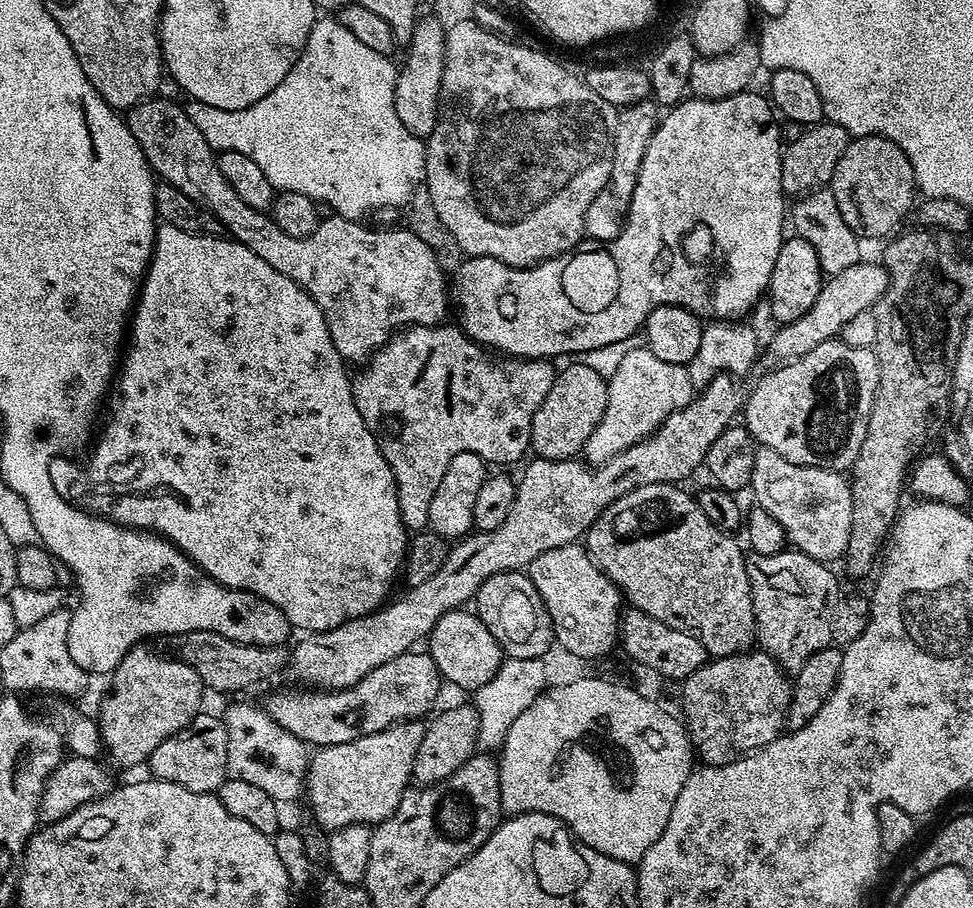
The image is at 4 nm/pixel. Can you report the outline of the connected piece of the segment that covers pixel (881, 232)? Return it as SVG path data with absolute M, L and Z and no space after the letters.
M881 136L849 139L842 158L838 158L838 166L834 166L830 191L846 226L865 241L876 240L879 236L891 237L918 200L914 170L906 154L897 144Z

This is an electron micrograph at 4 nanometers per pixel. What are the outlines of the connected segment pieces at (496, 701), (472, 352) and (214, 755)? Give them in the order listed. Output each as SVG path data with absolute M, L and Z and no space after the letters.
M534 658L505 659L498 674L494 674L494 678L486 682L486 686L474 693L474 707L478 714L478 745L481 749L503 749L506 734L510 726L514 726L514 718L518 718L518 714L522 714L522 710L526 710L526 706L530 706L534 698L541 696L549 683L544 663L543 659Z
M448 322L422 326L417 324L409 326L390 337L386 343L376 350L373 356L368 357L364 368L360 373L351 377L352 397L354 406L358 406L358 414L362 414L362 422L374 434L390 470L394 474L396 483L396 497L398 498L398 510L404 523L404 527L409 530L424 530L428 528L428 519L430 518L430 498L434 498L434 490L438 490L438 482L442 482L442 474L446 474L446 466L450 466L450 461L457 454L463 452L477 452L480 457L489 465L495 464L516 464L524 455L529 455L532 443L530 442L530 426L534 422L534 414L538 414L538 406L550 394L550 386L554 386L558 375L557 369L551 368L548 360L521 360L514 356L503 356L495 351L489 350L483 344L465 336L459 327L451 328Z
M208 710L201 711L178 734L170 734L166 742L161 742L158 750L150 754L146 762L151 775L158 780L174 782L195 792L219 793L220 787L228 779L226 766L226 726L219 715L211 716Z

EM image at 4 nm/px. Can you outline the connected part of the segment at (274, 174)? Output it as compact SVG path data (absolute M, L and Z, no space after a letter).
M317 18L298 62L294 62L290 74L266 98L258 98L254 106L242 110L218 110L218 106L189 99L186 111L190 122L202 130L202 138L213 150L246 154L270 178L277 193L306 194L317 204L326 203L337 216L360 220L375 208L403 209L414 190L424 184L426 144L402 126L398 110L394 110L398 68L392 62L378 54L378 50L370 50L370 46L358 42L339 18Z

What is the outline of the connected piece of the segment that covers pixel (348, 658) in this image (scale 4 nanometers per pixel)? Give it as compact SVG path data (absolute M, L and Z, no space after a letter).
M725 374L722 376L716 376L710 381L709 384L703 385L701 394L693 395L692 401L682 410L678 410L674 414L670 414L660 423L660 429L657 432L652 433L648 439L638 442L634 446L630 446L626 450L622 450L616 456L612 456L604 464L598 464L595 466L589 466L583 459L573 458L570 460L541 460L539 458L533 459L533 464L529 466L524 472L524 477L519 477L516 485L516 497L514 498L514 506L510 506L510 514L506 514L506 522L502 522L502 526L498 526L498 530L490 530L489 532L481 532L479 530L473 531L471 534L463 537L459 542L453 543L448 550L448 557L446 562L442 562L442 566L438 566L438 570L434 574L430 574L430 578L426 578L426 582L422 582L418 586L408 588L404 590L404 593L397 598L396 601L393 599L391 602L385 603L383 606L376 609L376 611L366 614L365 616L356 616L352 620L348 620L342 626L337 628L331 628L329 632L314 632L305 635L305 640L300 640L296 644L296 649L293 647L290 652L290 673L292 676L304 686L311 686L316 690L335 690L338 688L349 688L354 686L358 682L362 682L362 678L366 678L366 674L370 674L370 670L378 670L378 666L382 666L386 662L390 662L390 658L398 658L398 654L406 654L407 652L413 651L417 647L416 644L423 641L427 636L432 633L433 626L438 622L438 618L442 618L442 614L447 612L454 612L465 607L464 604L475 597L477 590L482 586L482 582L486 582L486 578L490 578L494 574L499 572L519 572L527 569L528 565L534 562L534 558L538 558L538 554L546 554L546 550L554 550L558 546L566 546L567 544L577 543L587 533L588 529L595 524L599 516L606 511L606 509L613 507L618 497L627 496L629 492L637 491L643 484L671 484L673 482L684 482L680 480L688 480L696 471L707 461L708 451L710 446L714 446L714 438L718 438L718 434L722 434L722 430L729 427L733 423L732 420L737 419L738 413L742 408L742 392L736 389L736 384L731 375Z

